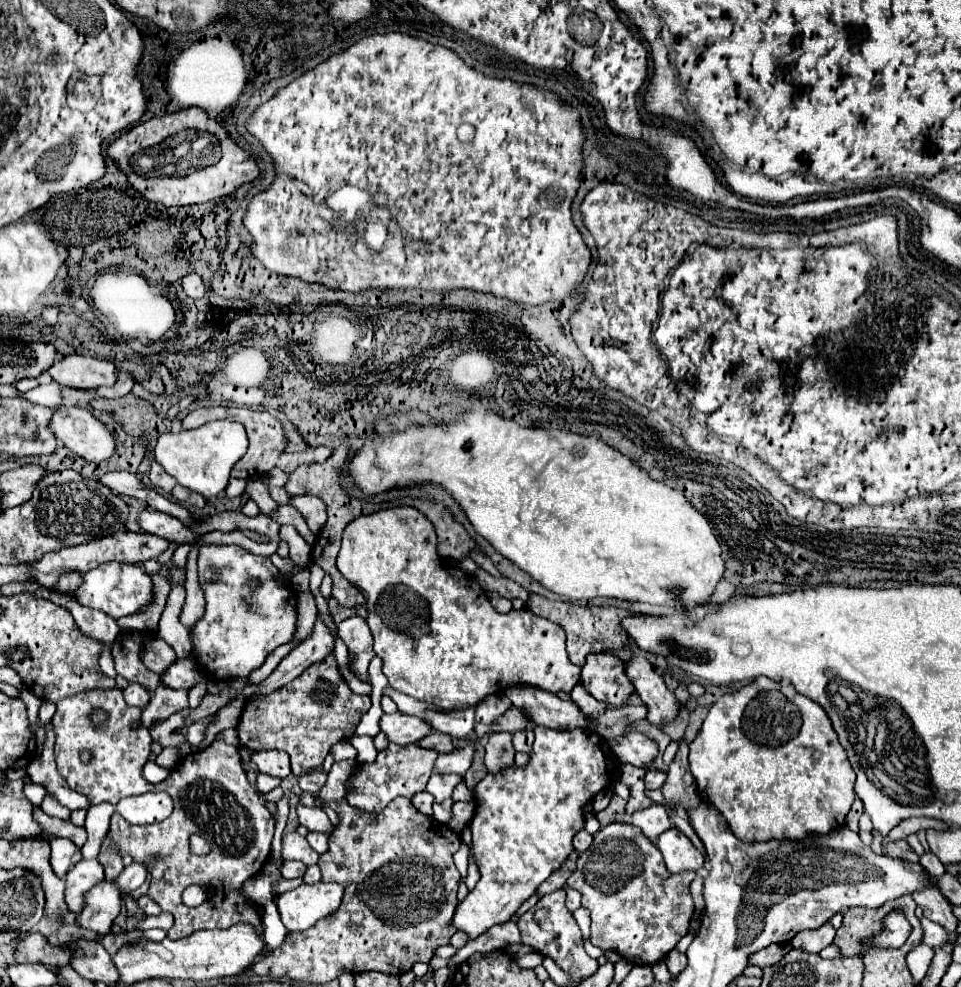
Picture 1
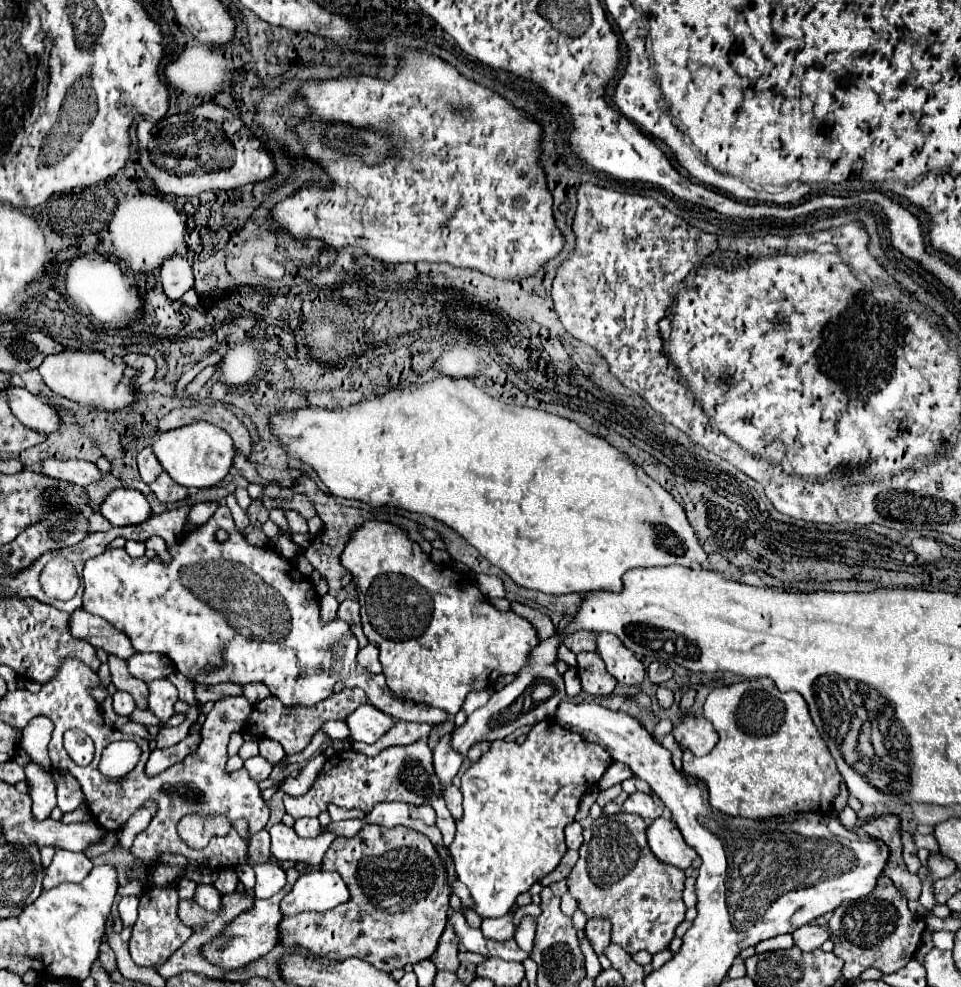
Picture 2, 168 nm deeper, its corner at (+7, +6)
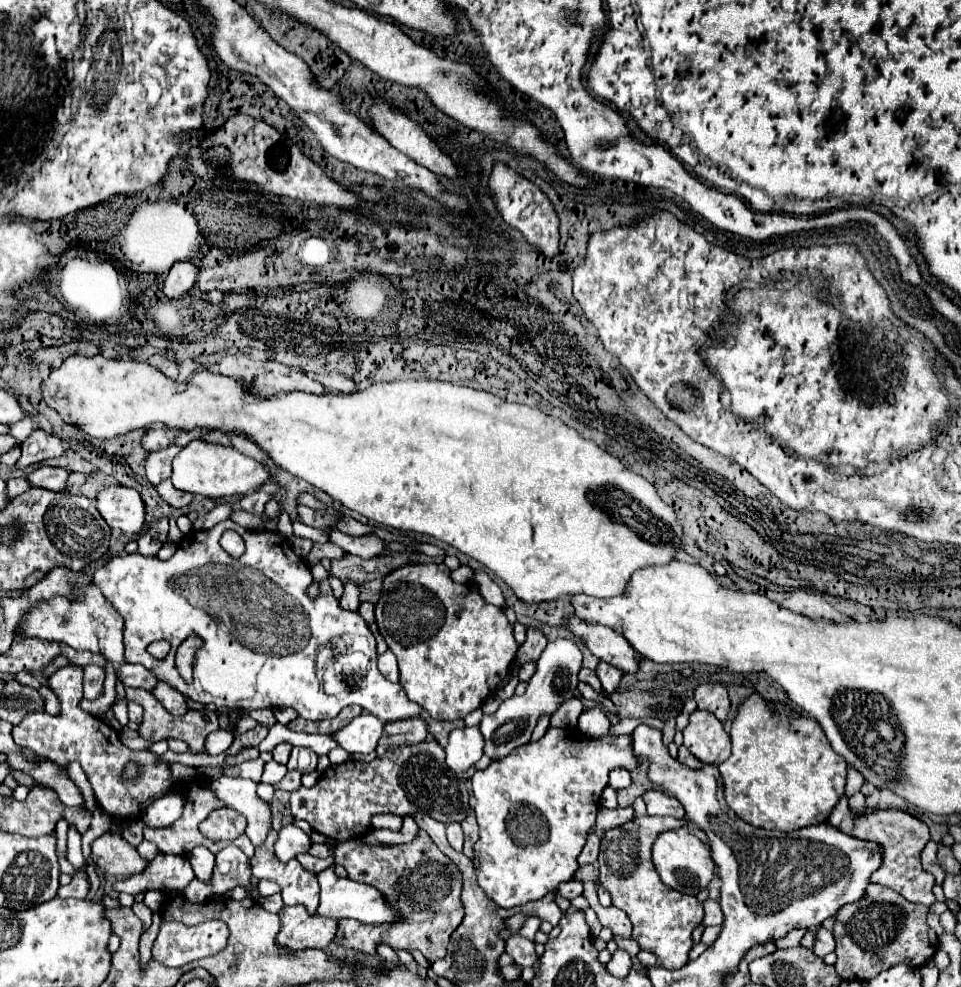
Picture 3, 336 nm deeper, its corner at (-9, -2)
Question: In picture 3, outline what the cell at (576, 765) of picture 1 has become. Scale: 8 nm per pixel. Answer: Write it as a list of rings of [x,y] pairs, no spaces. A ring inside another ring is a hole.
[[[550,727],[546,731],[546,735],[538,741],[530,741],[526,743],[524,747],[516,747],[508,757],[500,759],[500,761],[492,761],[484,771],[476,771],[474,777],[472,777],[472,789],[474,789],[474,797],[476,797],[476,805],[474,805],[474,811],[476,811],[476,819],[478,819],[478,825],[480,825],[480,839],[478,843],[474,845],[474,867],[476,867],[476,877],[478,877],[478,885],[484,889],[484,893],[496,901],[496,905],[504,907],[504,909],[512,909],[516,905],[524,905],[528,901],[536,901],[540,897],[544,897],[546,893],[558,889],[558,885],[562,881],[568,881],[574,877],[576,869],[578,869],[578,855],[580,855],[580,849],[584,847],[584,841],[588,837],[588,829],[594,827],[594,821],[596,821],[596,813],[598,813],[598,807],[600,807],[600,793],[602,789],[608,785],[608,773],[614,769],[614,767],[630,767],[636,769],[638,761],[636,757],[632,757],[632,737],[630,735],[618,735],[618,737],[600,737],[600,739],[588,739],[584,737],[582,733],[578,733],[578,729],[574,727],[564,727],[564,729],[554,729]]]

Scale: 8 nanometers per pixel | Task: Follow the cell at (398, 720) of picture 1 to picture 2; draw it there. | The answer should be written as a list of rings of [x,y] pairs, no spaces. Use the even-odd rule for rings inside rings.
[[[370,703],[360,705],[346,719],[350,727],[350,739],[362,743],[376,743],[388,729],[396,723],[396,719],[388,717],[388,713],[380,713],[380,709],[372,709]]]

